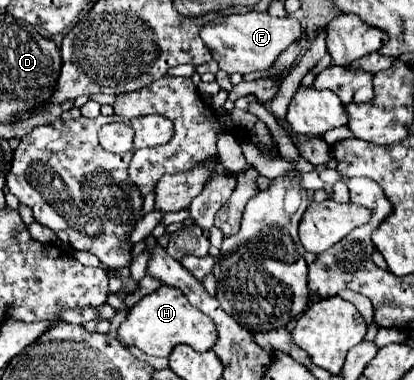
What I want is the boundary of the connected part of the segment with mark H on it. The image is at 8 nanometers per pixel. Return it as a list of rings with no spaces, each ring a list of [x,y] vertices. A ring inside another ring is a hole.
[[[162,285],[154,293],[142,297],[118,327],[118,339],[124,345],[136,347],[152,357],[168,357],[178,343],[186,343],[196,351],[208,351],[216,343],[216,329],[208,315],[192,307],[184,293],[174,287]]]

